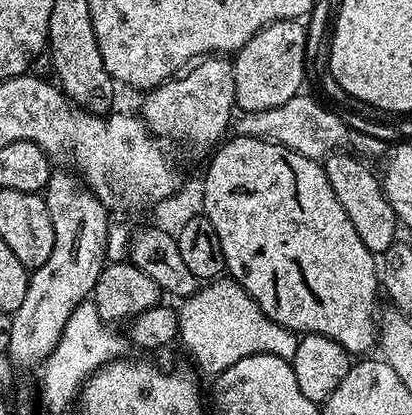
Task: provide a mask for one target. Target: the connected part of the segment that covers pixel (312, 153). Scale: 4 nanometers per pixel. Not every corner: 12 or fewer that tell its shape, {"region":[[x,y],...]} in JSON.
{"region":[[299,95],[232,129],[305,157],[341,150],[346,122]]}

